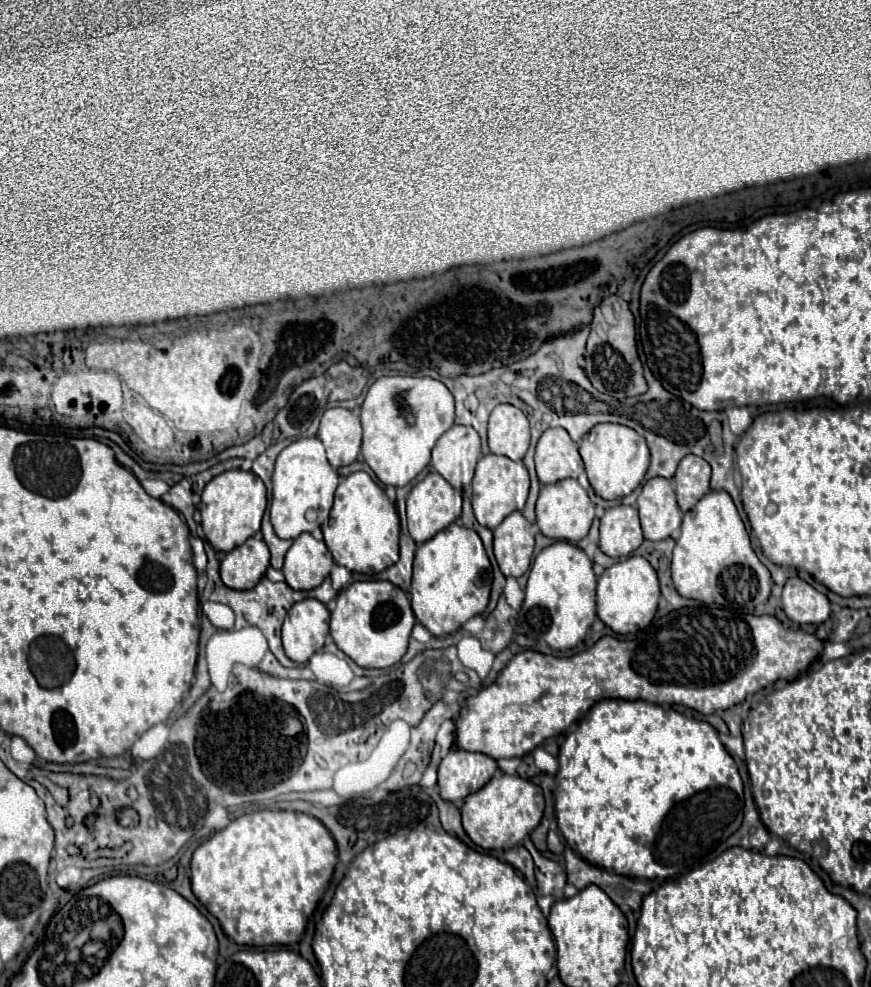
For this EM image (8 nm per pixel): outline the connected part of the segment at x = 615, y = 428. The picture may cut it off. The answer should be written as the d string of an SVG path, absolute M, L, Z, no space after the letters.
M597 424L581 440L579 454L585 462L589 482L597 496L615 500L629 496L643 480L649 468L649 448L643 436L621 424Z

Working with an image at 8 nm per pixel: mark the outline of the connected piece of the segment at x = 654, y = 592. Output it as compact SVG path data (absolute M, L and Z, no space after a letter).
M629 556L597 578L597 616L617 634L635 634L647 628L659 604L659 578L643 556Z

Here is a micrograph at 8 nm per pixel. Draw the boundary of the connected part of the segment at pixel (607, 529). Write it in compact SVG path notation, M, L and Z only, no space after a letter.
M613 506L605 510L599 526L599 548L613 558L629 556L643 542L639 516L633 506Z

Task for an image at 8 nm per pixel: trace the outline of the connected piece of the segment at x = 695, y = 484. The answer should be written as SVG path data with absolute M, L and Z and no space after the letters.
M687 454L679 462L673 480L675 480L677 504L683 512L691 510L691 506L695 506L695 502L699 502L699 498L703 498L703 494L709 492L709 478L711 478L711 466L703 458Z

